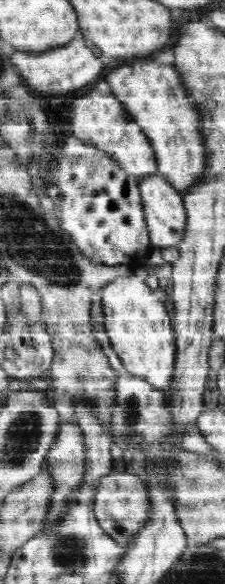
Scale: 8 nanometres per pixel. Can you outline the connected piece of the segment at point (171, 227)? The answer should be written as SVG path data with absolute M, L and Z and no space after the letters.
M159 173L141 178L138 183L151 244L161 249L176 247L182 241L187 226L187 210L183 203L183 193L173 187L171 182Z

